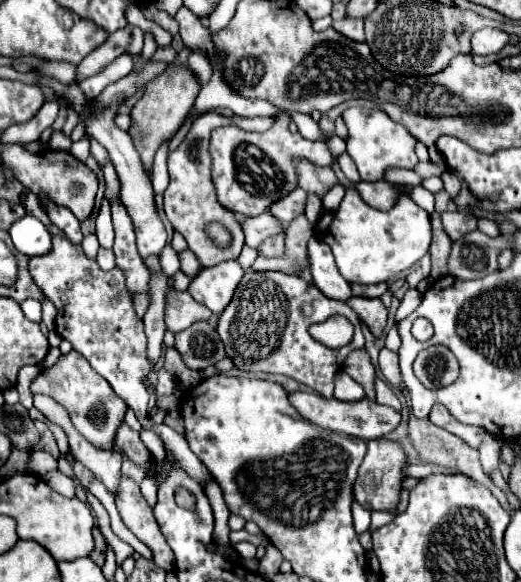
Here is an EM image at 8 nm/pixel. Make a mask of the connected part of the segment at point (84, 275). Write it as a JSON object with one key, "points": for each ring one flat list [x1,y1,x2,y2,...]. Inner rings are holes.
{"points":[[51,234,53,248,48,254,30,257,28,270,29,274,37,284,41,284,45,296,55,304,57,316,55,316,55,332,69,340,73,350,81,352,91,368,101,374,117,396,125,400,129,408,135,410,139,422,145,428,151,428,163,438,165,450,171,452,183,468,205,486,209,480,209,470,205,464,191,452,187,440,177,434,169,426,153,426,147,414,147,402,149,392,143,384,143,378,153,370,153,366,147,360,147,336,141,322,125,322,117,314,137,314,133,306,133,294,129,292,125,284,125,274,121,268,113,268,109,272,101,270,99,264,83,252,81,246,75,246,69,238,61,234]]}

